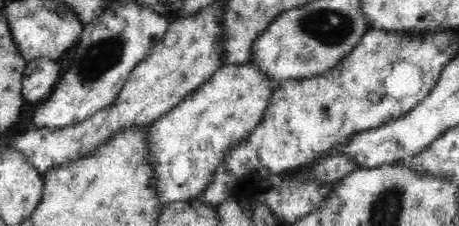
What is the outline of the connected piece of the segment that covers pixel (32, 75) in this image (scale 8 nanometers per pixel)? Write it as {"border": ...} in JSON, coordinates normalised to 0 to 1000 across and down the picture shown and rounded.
{"border":[[[105,252],[74,257],[59,274],[48,345],[50,434],[89,460],[120,398],[135,336],[131,314],[131,283]]]}

